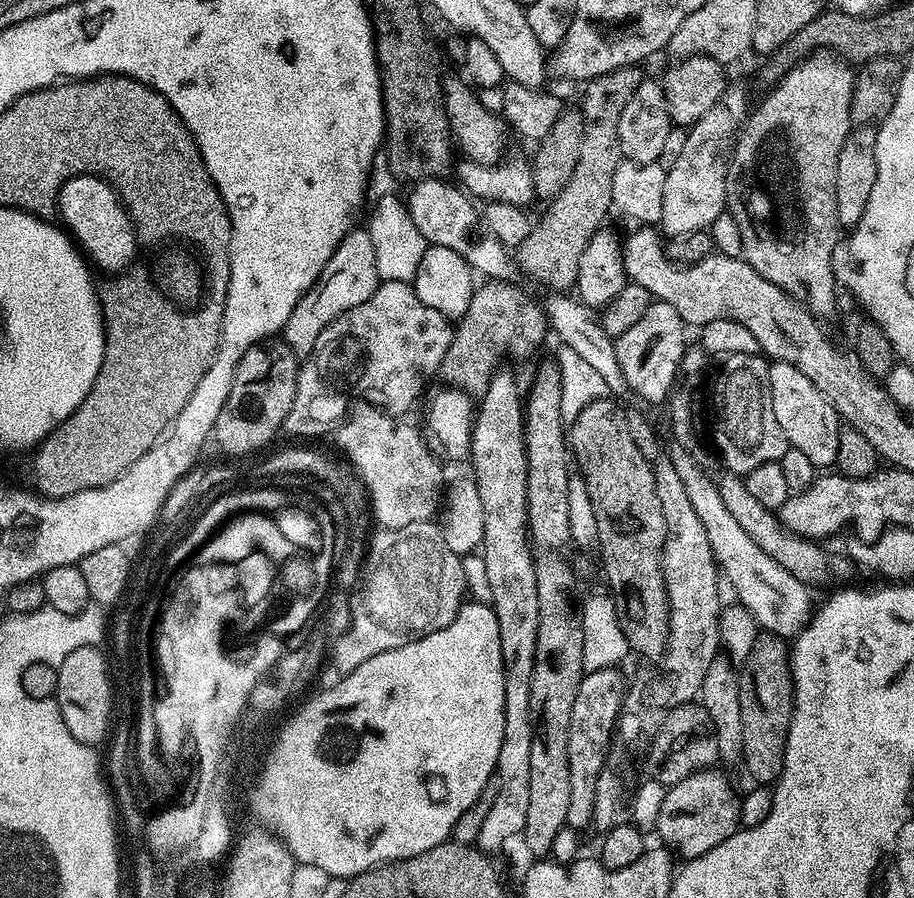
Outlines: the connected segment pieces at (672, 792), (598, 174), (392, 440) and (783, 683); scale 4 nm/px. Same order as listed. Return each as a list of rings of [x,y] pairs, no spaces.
[[[710,767],[690,774],[682,782],[671,785],[662,798],[662,811],[658,813],[654,832],[660,835],[659,843],[671,849],[679,859],[681,856],[681,861],[687,862],[714,850],[714,846],[726,842],[726,838],[733,836],[740,828],[740,796],[732,789],[731,782],[716,771],[715,767]]]
[[[636,66],[619,68],[610,74],[602,74],[597,80],[587,81],[585,88],[588,89],[584,92],[582,103],[584,129],[578,166],[574,166],[574,175],[570,182],[566,182],[566,190],[547,205],[548,213],[533,223],[530,234],[526,234],[526,242],[515,249],[519,271],[552,288],[548,290],[568,290],[575,285],[583,250],[591,236],[602,228],[608,212],[613,211],[614,170],[622,163],[618,118],[622,110],[626,110],[630,94],[634,94],[641,82],[640,70]]]
[[[383,410],[368,411],[372,412],[364,412],[353,420],[345,419],[344,429],[337,434],[336,440],[348,455],[344,455],[347,463],[364,484],[375,523],[385,529],[431,521],[441,507],[442,489],[446,484],[441,461],[426,443],[421,429],[419,432],[411,428],[407,419],[389,416]]]
[[[760,634],[756,637],[751,651],[745,656],[742,664],[744,670],[741,669],[739,675],[739,709],[742,710],[742,746],[744,747],[743,767],[748,767],[748,772],[753,776],[755,783],[760,786],[772,786],[780,779],[782,770],[784,769],[784,747],[786,746],[786,738],[790,730],[790,718],[792,717],[792,662],[790,659],[790,648],[787,643],[779,636]]]

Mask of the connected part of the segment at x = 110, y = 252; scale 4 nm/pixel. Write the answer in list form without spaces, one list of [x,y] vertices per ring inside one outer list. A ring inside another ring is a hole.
[[[76,176],[73,179],[68,179],[66,183],[63,184],[62,190],[59,192],[59,198],[57,200],[57,211],[59,216],[61,215],[65,224],[65,227],[69,230],[69,233],[77,240],[77,243],[81,246],[81,249],[89,256],[89,259],[95,264],[95,262],[104,270],[112,273],[108,274],[118,274],[125,271],[131,264],[129,264],[138,249],[138,242],[135,238],[135,231],[132,227],[131,220],[128,217],[128,212],[125,211],[124,205],[120,201],[120,197],[116,195],[113,191],[111,184],[107,180],[103,180],[98,176]]]

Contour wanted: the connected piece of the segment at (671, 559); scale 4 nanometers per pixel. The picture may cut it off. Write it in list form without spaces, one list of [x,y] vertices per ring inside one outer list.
[[[667,458],[661,459],[654,471],[658,502],[662,502],[662,518],[666,518],[666,538],[660,565],[668,595],[668,644],[662,657],[664,673],[641,686],[640,693],[632,700],[632,712],[625,711],[619,721],[618,740],[624,744],[634,743],[640,732],[647,728],[655,729],[661,717],[678,706],[695,701],[706,678],[706,670],[717,661],[716,651],[720,644],[722,648],[721,581],[706,530],[702,530],[702,522],[698,522],[698,514],[694,514],[694,506],[690,506],[690,498],[682,487],[682,478],[678,478],[671,462]]]

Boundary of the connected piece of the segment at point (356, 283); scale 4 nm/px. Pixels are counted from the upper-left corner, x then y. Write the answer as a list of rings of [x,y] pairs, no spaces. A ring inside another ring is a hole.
[[[353,230],[342,238],[338,250],[326,262],[324,275],[313,288],[304,295],[294,306],[290,318],[284,323],[282,338],[290,346],[290,350],[297,358],[303,358],[314,350],[314,342],[318,342],[318,334],[330,326],[343,312],[349,312],[354,306],[362,306],[370,294],[382,282],[378,274],[376,254],[378,244],[371,240],[367,230]]]

